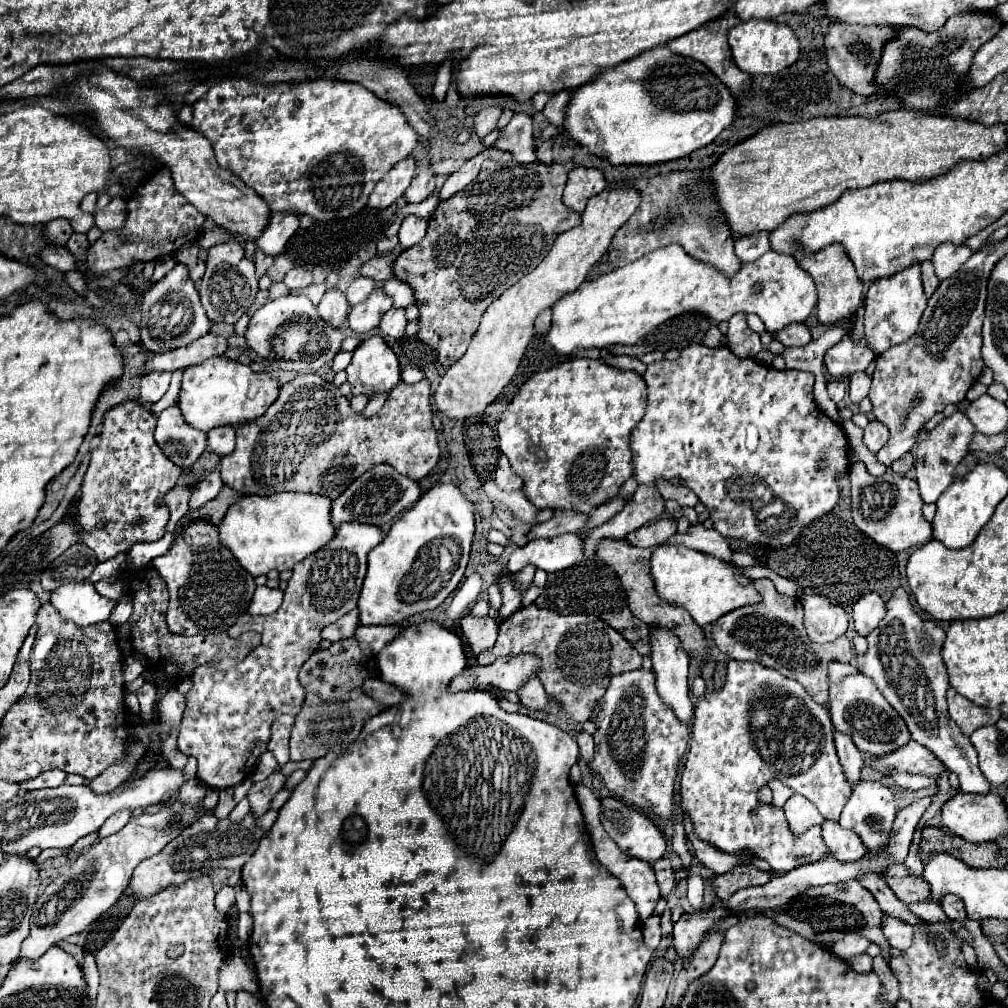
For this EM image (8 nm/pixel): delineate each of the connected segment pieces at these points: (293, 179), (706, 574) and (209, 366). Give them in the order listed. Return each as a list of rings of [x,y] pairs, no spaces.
[[[321,77],[315,81],[307,81],[307,83],[299,83],[299,85],[261,85],[261,83],[251,83],[245,79],[223,79],[217,85],[213,85],[199,101],[195,101],[193,105],[193,119],[187,123],[189,129],[199,131],[203,137],[207,137],[213,145],[217,163],[223,169],[229,169],[233,175],[237,175],[243,183],[247,183],[249,187],[253,187],[271,207],[271,211],[283,211],[283,209],[295,209],[301,215],[311,215],[317,221],[329,221],[329,219],[343,219],[343,217],[351,217],[357,211],[363,209],[363,205],[369,199],[369,193],[373,191],[375,183],[381,181],[385,177],[385,173],[401,159],[409,157],[411,151],[417,145],[419,135],[413,131],[413,127],[407,123],[405,115],[399,111],[399,107],[389,105],[381,99],[377,99],[371,91],[367,91],[363,85],[359,83],[347,83],[347,81],[339,81],[339,79],[329,79],[329,77]]]
[[[659,545],[651,555],[651,575],[659,597],[687,609],[697,625],[717,621],[721,615],[761,603],[759,591],[753,587],[753,579],[737,571],[733,563],[727,563],[715,555],[707,555],[689,547]]]
[[[211,357],[201,365],[187,367],[183,373],[179,407],[185,421],[201,431],[211,431],[221,425],[243,425],[261,417],[271,403],[279,397],[279,381],[269,373],[255,373],[249,365],[243,365],[225,357]]]

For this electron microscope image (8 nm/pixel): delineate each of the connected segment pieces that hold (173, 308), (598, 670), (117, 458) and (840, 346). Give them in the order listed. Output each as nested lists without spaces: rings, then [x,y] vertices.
[[[177,263],[161,281],[153,283],[143,295],[143,319],[141,319],[141,343],[149,353],[167,353],[177,347],[185,347],[191,341],[207,335],[211,321],[205,315],[199,293],[189,279],[189,271],[183,263]]]
[[[535,603],[521,607],[519,611],[515,611],[511,617],[507,617],[499,625],[499,637],[497,637],[495,647],[483,651],[477,657],[477,663],[489,665],[491,661],[495,661],[495,657],[517,657],[521,653],[533,653],[541,659],[541,665],[539,665],[539,671],[537,671],[539,681],[543,683],[547,695],[555,697],[561,703],[561,709],[567,713],[567,717],[575,723],[585,723],[585,721],[591,719],[593,705],[601,699],[601,691],[607,689],[607,683],[613,675],[639,669],[641,659],[643,659],[633,649],[633,645],[627,643],[627,639],[623,639],[611,625],[607,625],[599,617],[593,617],[593,615],[559,615],[555,611],[537,607]]]
[[[125,401],[105,415],[103,445],[91,455],[77,505],[81,543],[95,551],[99,563],[119,553],[129,553],[135,543],[159,541],[165,535],[169,509],[163,507],[163,497],[175,487],[181,469],[155,445],[155,419],[137,401]]]
[[[845,335],[837,345],[827,349],[825,369],[833,377],[843,377],[843,373],[865,371],[875,357],[877,355],[869,347],[865,335],[859,341],[853,339],[851,335]]]

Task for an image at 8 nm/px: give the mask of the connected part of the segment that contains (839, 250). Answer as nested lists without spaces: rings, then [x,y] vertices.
[[[835,243],[835,245],[829,245],[827,249],[821,249],[821,251],[813,253],[813,255],[801,253],[801,249],[799,249],[795,253],[795,259],[797,259],[799,267],[805,269],[817,285],[817,291],[819,291],[817,309],[819,309],[819,321],[823,325],[841,323],[863,305],[863,285],[861,285],[861,279],[855,273],[855,267],[853,267],[851,259],[847,257],[843,245]]]

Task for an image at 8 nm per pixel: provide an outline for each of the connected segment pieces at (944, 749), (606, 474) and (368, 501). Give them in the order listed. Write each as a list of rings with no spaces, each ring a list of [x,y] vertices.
[[[903,587],[893,593],[885,607],[885,617],[879,621],[873,633],[867,635],[867,653],[857,655],[857,667],[875,681],[881,695],[905,719],[911,737],[933,751],[949,771],[957,773],[963,793],[989,793],[987,779],[977,763],[975,747],[947,713],[945,693],[949,689],[949,677],[941,661],[945,631],[935,621],[927,621],[915,611]]]
[[[573,357],[563,361],[557,367],[545,369],[535,373],[521,389],[519,393],[513,397],[513,401],[507,405],[507,409],[501,413],[501,421],[499,421],[499,449],[507,455],[513,471],[523,479],[523,493],[527,495],[527,499],[537,507],[537,509],[573,509],[573,511],[581,511],[581,513],[591,513],[593,509],[597,509],[599,505],[603,505],[603,501],[609,501],[611,497],[615,497],[621,489],[621,485],[633,475],[633,467],[631,467],[631,459],[633,459],[633,451],[629,447],[629,439],[631,439],[631,431],[635,429],[635,425],[643,419],[645,415],[645,407],[647,407],[647,385],[643,381],[641,375],[637,375],[635,371],[623,371],[623,369],[615,369],[605,365],[599,359],[583,359],[583,357]]]
[[[375,465],[359,479],[355,479],[337,499],[333,499],[331,521],[333,525],[357,521],[357,523],[369,523],[369,525],[381,527],[385,523],[391,523],[395,517],[399,517],[419,497],[421,497],[421,487],[413,479],[397,473],[391,465]]]

